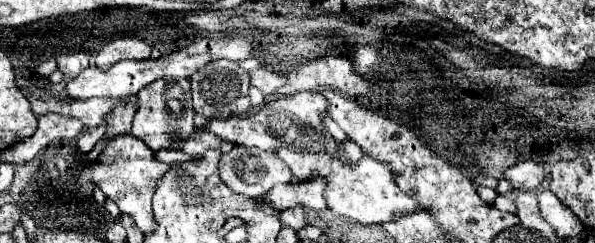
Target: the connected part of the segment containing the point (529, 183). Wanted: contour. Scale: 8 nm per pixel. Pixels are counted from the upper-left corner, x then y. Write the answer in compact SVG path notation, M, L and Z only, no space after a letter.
M519 161L503 173L503 179L517 191L535 191L543 181L543 165L537 161Z

